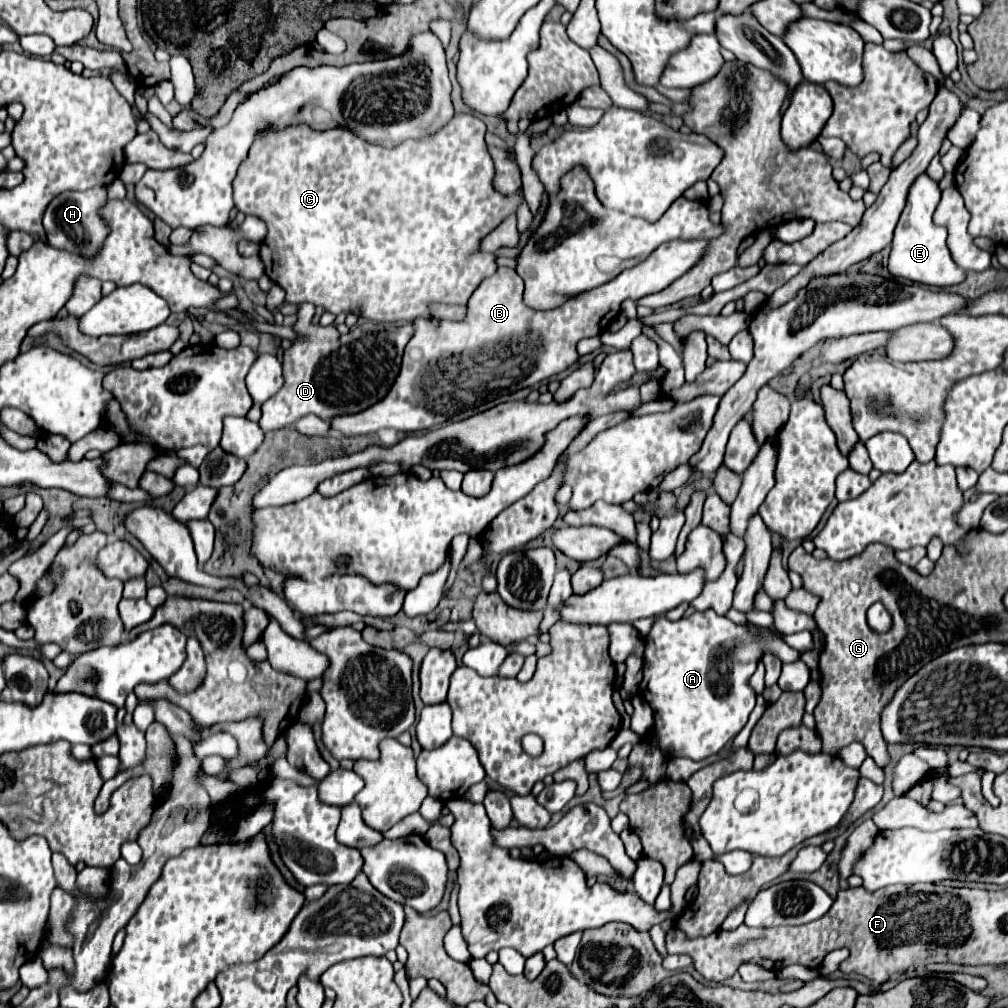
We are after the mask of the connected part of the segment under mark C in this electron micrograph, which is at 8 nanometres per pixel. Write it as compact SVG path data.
M454 115L453 119L441 127L441 131L427 135L425 139L409 139L397 147L381 147L371 145L359 139L349 129L329 129L325 133L311 131L307 125L289 127L279 133L261 135L255 139L249 159L241 165L237 179L233 181L235 187L235 205L245 215L255 215L267 223L267 237L261 245L261 259L265 263L265 273L285 289L285 299L289 303L303 303L309 301L313 305L323 307L325 311L339 315L339 313L355 313L357 317L365 317L369 321L387 321L387 323L415 323L417 319L433 319L429 305L431 303L445 303L445 305L467 305L471 293L477 285L497 271L497 257L491 253L481 251L481 239L489 235L499 223L503 223L509 215L515 215L523 195L501 195L495 191L495 167L489 157L485 134L487 128L483 121L474 115Z

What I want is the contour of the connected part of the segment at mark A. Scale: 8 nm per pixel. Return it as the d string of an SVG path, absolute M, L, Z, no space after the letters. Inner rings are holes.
M711 609L703 613L697 611L691 617L679 621L655 617L655 623L647 635L649 641L645 641L645 651L643 651L645 679L639 689L639 695L651 705L655 715L655 727L645 739L657 743L669 757L687 757L693 761L701 761L711 755L717 755L729 741L733 741L733 737L745 727L756 704L757 693L749 685L749 679L755 673L759 655L773 651L783 663L795 661L799 657L799 651L791 649L787 643L775 637L775 631L767 631L767 629L763 631L769 633L771 637L759 641L745 627L733 623L727 617L717 615Z

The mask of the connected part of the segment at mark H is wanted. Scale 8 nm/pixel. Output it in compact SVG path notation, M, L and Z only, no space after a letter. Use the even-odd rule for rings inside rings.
M103 185L93 187L89 191L61 193L57 199L53 199L49 203L49 207L45 209L45 215L43 215L43 227L45 227L47 243L57 247L57 249L65 249L65 251L71 251L71 253L93 257L97 253L97 247L101 247L101 243L109 235L107 225L97 215L97 209L105 201L107 201L107 189Z

